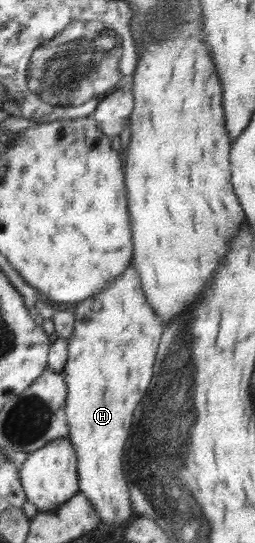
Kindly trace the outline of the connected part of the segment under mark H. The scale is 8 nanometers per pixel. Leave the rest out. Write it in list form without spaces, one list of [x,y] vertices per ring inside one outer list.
[[[132,263],[103,291],[77,302],[72,311],[75,325],[67,340],[68,358],[63,368],[67,385],[64,410],[70,427],[68,438],[77,452],[79,492],[93,504],[99,521],[117,527],[133,514],[122,471],[123,446],[133,412],[153,380],[162,320],[147,302]]]

